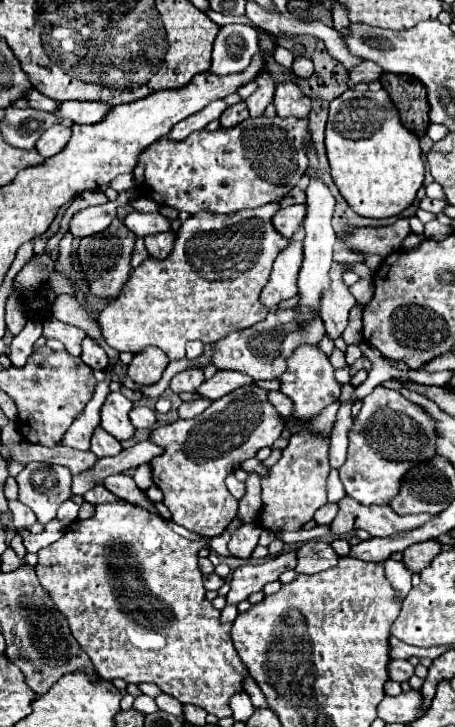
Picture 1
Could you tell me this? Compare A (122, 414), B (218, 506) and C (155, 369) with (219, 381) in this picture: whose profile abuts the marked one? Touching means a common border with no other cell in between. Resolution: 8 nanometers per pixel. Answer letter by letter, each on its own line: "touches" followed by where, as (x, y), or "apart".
A: apart
B: touches (232, 390)
C: apart

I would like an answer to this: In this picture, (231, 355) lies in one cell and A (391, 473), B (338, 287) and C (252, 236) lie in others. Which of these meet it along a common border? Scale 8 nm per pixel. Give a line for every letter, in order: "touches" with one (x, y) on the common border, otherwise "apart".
A: apart
B: touches (323, 324)
C: touches (244, 328)

